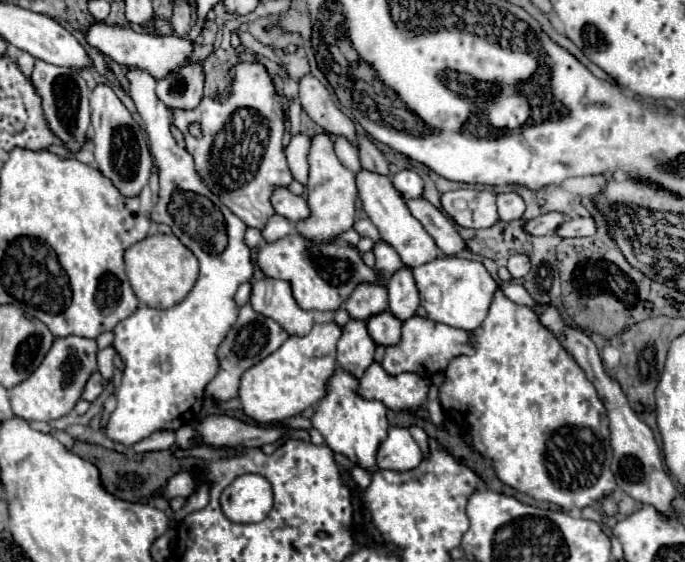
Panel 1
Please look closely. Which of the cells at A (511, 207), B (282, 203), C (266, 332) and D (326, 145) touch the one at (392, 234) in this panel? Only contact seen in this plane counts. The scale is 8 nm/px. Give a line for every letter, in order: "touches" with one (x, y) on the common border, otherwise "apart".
A: apart
B: apart
C: apart
D: touches (357, 188)

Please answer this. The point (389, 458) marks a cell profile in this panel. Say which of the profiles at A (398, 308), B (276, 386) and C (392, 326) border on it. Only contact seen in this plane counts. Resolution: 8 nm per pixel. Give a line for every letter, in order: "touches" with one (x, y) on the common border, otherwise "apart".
A: apart
B: apart
C: apart

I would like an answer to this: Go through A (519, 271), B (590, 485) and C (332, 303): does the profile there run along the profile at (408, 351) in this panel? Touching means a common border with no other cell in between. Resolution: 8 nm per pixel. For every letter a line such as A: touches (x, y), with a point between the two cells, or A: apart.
A: apart
B: touches (461, 354)
C: apart

